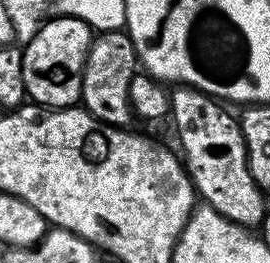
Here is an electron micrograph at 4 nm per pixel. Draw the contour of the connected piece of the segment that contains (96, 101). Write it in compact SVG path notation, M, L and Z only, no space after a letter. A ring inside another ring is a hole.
M126 30L105 31L94 36L87 50L87 64L83 66L82 106L90 115L112 127L126 128L133 119L129 101L129 81L137 74L135 45Z

